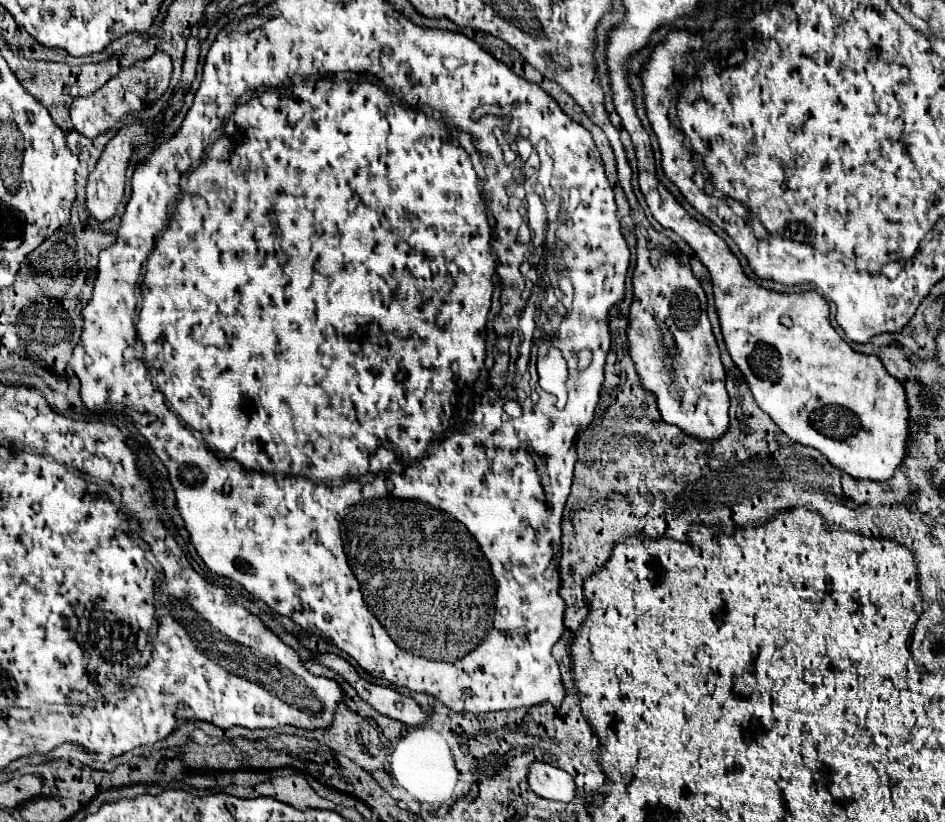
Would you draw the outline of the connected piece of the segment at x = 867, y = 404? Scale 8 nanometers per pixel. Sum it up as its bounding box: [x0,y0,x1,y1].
[621,117,911,481]

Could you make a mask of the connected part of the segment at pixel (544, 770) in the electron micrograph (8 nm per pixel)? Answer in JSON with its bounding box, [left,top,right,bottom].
[527,761,575,801]

